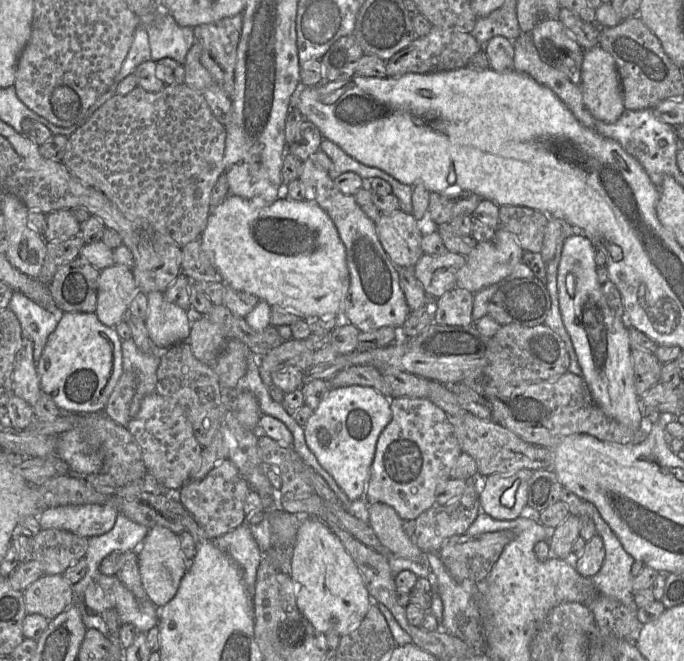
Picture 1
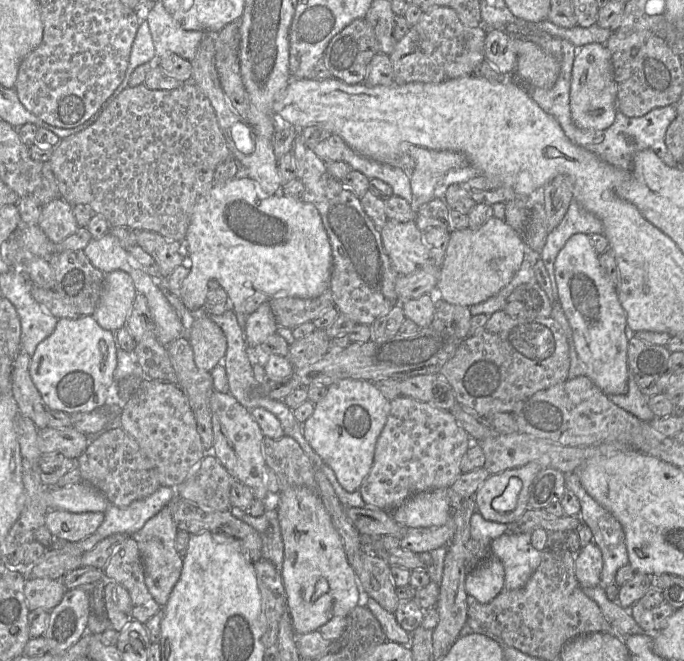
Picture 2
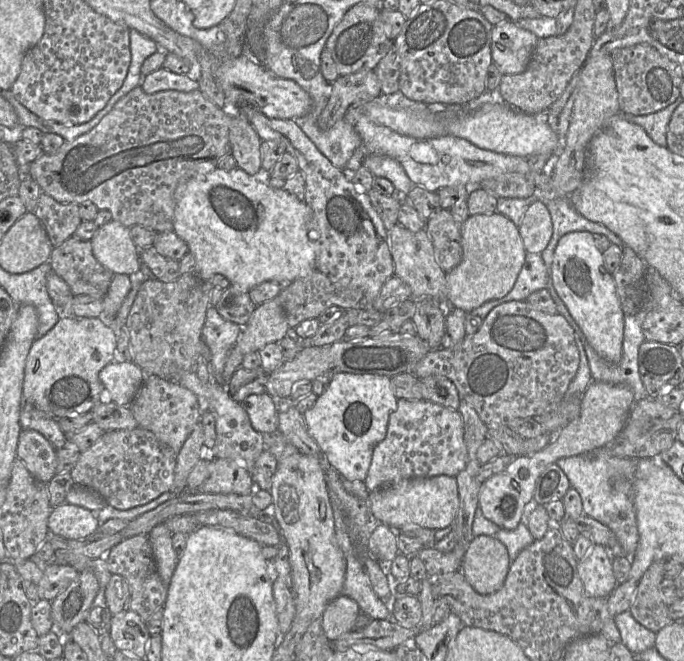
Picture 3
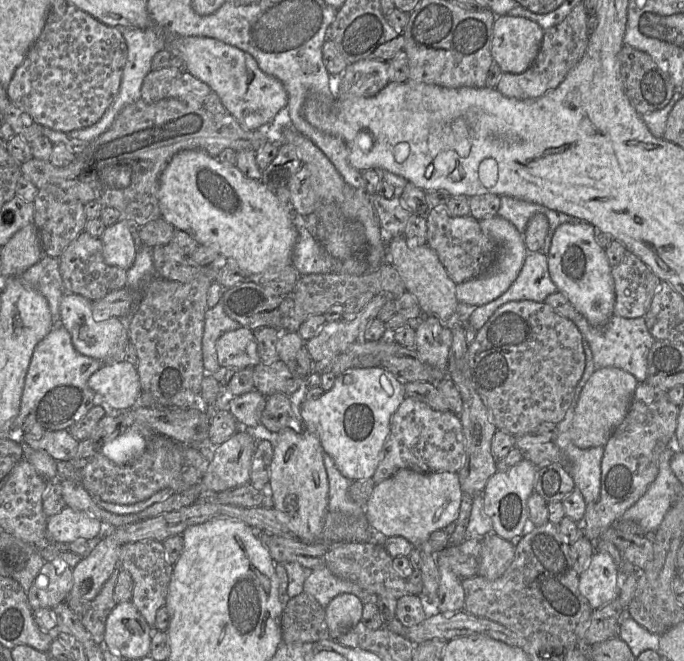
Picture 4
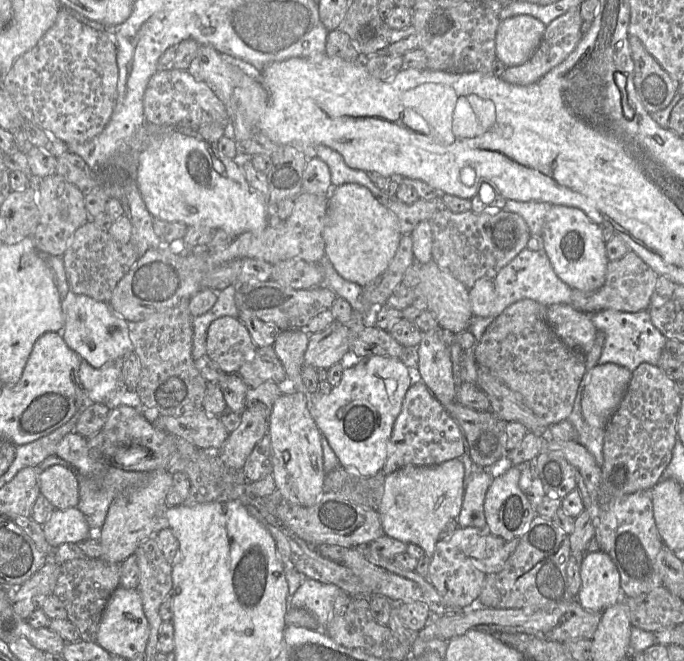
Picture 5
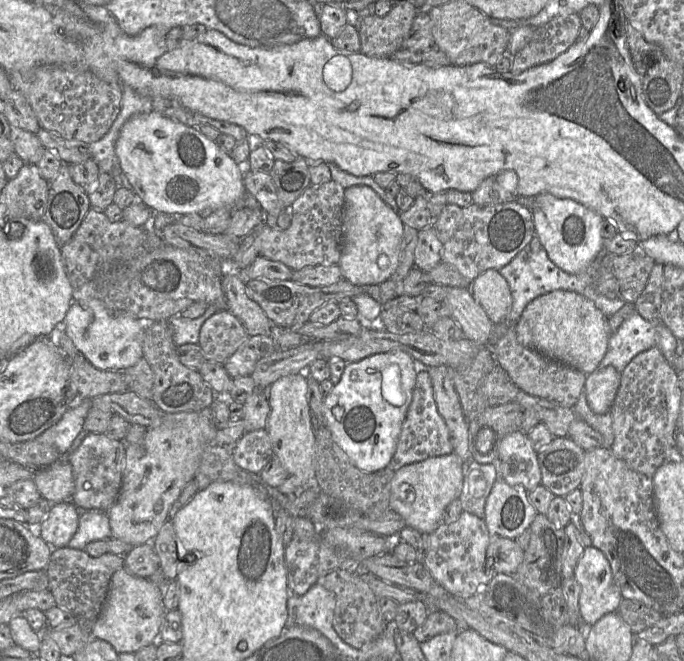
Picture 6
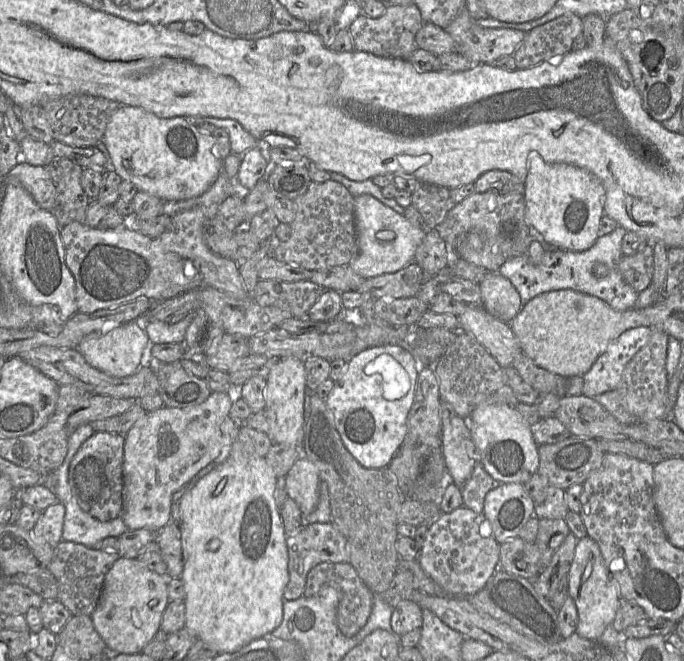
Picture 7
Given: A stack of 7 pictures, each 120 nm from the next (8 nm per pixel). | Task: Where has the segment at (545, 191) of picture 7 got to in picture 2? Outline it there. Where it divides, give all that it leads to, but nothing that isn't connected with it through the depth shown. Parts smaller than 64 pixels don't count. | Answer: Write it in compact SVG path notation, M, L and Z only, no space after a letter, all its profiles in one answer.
M582 233L571 236L559 251L554 263L559 302L567 317L579 359L585 365L586 376L607 396L625 394L628 390L628 344L632 337L626 313L618 293L599 264L590 236Z

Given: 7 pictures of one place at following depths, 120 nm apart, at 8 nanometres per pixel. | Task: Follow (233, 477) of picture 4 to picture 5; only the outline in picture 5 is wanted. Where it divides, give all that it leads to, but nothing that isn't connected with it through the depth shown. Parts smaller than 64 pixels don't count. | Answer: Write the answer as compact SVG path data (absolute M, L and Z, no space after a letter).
M246 409L241 414L239 426L216 452L227 468L241 472L253 448L267 431L268 420L261 414Z

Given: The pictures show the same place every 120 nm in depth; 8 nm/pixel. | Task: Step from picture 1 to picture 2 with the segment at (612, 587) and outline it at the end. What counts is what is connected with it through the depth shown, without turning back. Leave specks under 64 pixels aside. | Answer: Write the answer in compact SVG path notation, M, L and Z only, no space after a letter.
M577 472L564 473L566 487L578 498L581 506L580 519L592 531L593 542L599 547L603 558L603 568L600 578L600 586L605 589L615 583L616 573L619 568L629 564L628 552L625 542L625 534L618 520L599 503L597 503L584 489Z

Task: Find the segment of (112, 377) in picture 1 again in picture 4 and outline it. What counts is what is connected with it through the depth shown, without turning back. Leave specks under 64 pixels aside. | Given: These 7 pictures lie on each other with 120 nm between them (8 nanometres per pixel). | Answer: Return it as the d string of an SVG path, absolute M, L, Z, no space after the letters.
M62 325L54 328L37 343L31 356L21 396L20 411L13 422L15 435L68 428L79 421L100 399L88 386L90 376L103 366L103 362L79 353L69 331Z

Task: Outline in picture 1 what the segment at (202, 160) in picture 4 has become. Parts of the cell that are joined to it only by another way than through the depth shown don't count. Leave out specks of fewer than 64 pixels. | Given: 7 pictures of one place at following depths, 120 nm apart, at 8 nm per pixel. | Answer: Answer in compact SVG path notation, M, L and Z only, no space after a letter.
M229 194L220 205L211 210L207 225L201 233L199 240L203 251L207 254L213 266L220 273L222 282L229 287L237 291L253 294L259 298L260 301L265 301L270 306L283 307L306 321L317 319L325 315L334 315L340 318L343 317L345 312L345 300L350 285L350 275L346 262L346 249L333 220L318 204L310 203L306 200L293 200L287 196L278 198L274 202L267 204L259 197L249 200Z

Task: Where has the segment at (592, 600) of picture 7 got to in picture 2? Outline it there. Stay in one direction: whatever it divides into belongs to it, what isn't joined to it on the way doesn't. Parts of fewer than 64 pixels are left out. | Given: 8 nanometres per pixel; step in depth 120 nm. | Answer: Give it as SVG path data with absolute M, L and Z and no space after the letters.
M594 542L580 548L575 559L575 575L582 587L598 586L602 568L602 553Z

